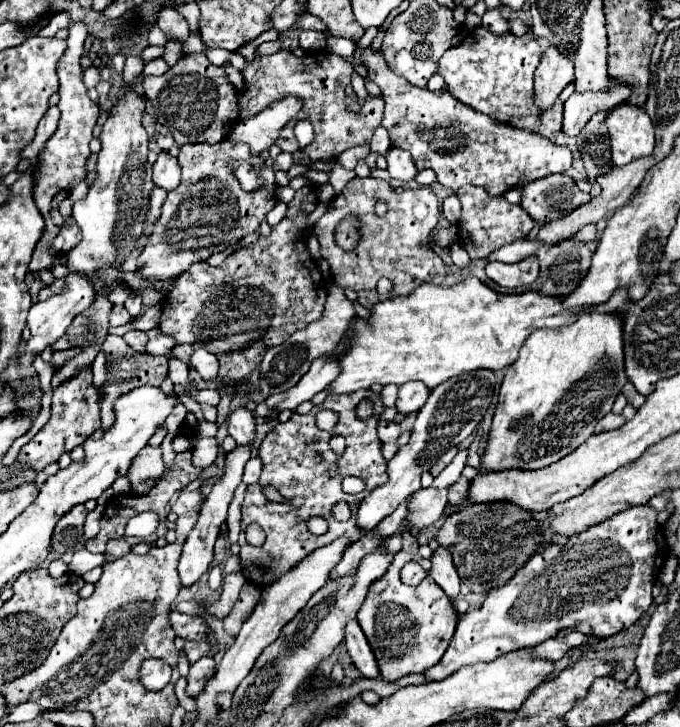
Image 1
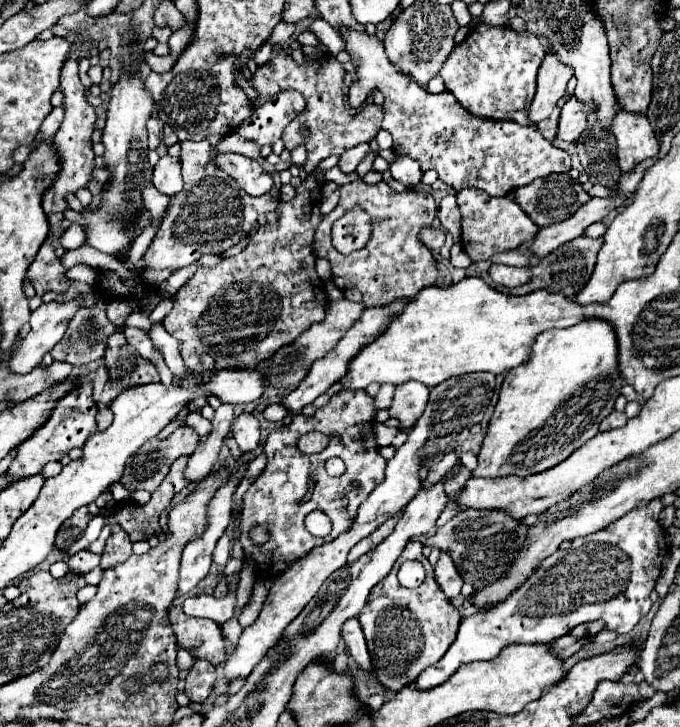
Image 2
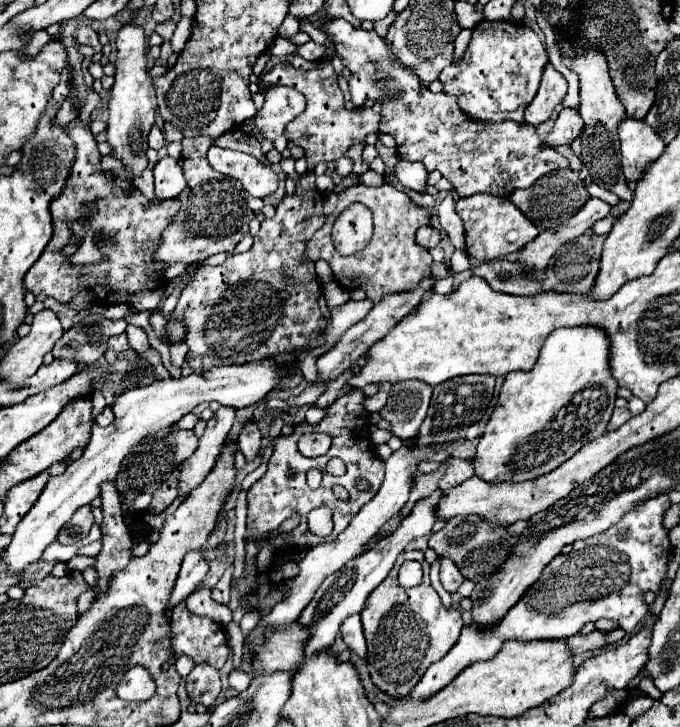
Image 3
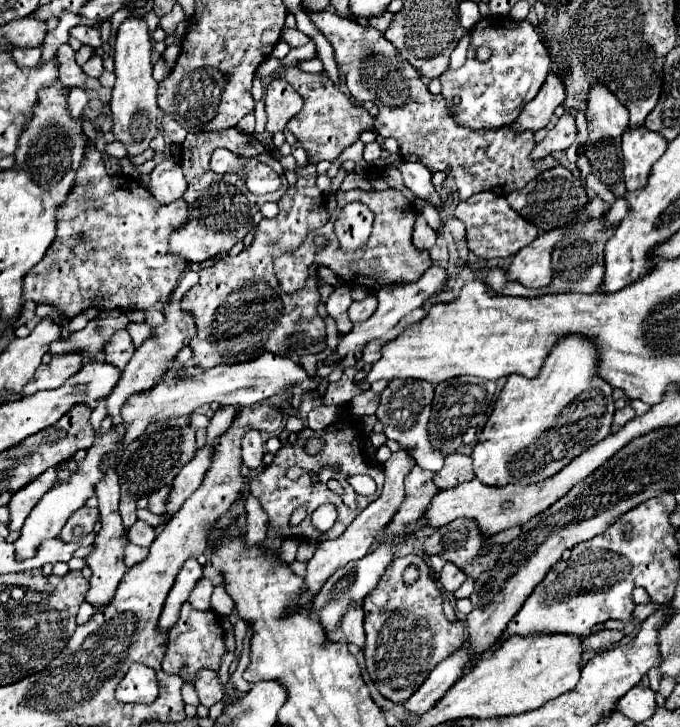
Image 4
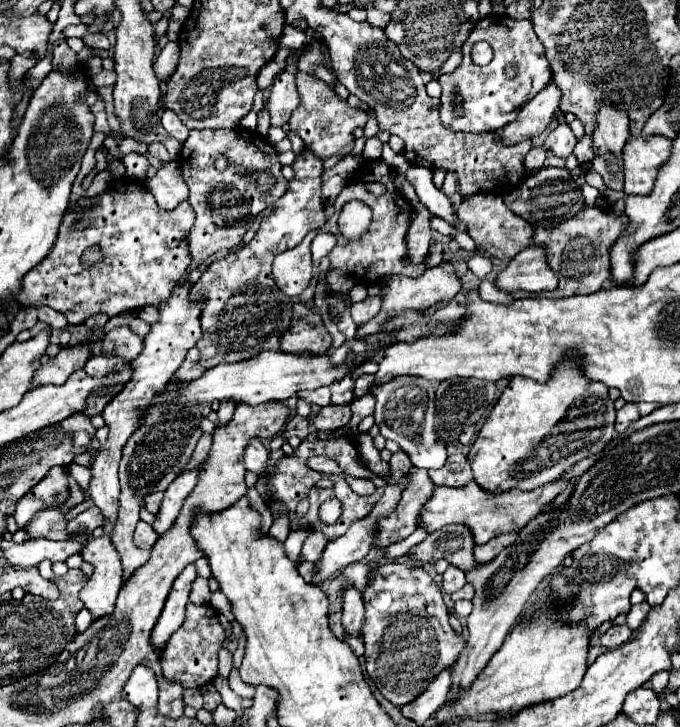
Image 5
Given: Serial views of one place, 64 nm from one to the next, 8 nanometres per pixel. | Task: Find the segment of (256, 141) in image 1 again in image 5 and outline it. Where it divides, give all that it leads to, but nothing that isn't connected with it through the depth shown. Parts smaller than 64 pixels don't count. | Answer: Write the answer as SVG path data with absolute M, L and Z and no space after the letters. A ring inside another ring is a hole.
M292 50L286 60L286 70L276 76L270 86L268 112L272 116L272 126L284 126L290 120L290 114L298 108L298 90L296 90L296 72L298 72L300 50Z

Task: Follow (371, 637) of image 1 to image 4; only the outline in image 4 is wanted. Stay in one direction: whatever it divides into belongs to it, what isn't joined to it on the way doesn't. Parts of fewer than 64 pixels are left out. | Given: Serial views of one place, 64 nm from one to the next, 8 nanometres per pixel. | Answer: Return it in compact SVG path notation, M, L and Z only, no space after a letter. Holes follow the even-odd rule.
M418 556L396 558L386 568L382 582L378 582L378 586L364 598L366 670L384 698L396 704L406 702L422 686L432 668L464 644L462 622L448 622L442 604L444 598L430 576L430 568ZM410 564L420 570L414 584L406 584L402 578Z

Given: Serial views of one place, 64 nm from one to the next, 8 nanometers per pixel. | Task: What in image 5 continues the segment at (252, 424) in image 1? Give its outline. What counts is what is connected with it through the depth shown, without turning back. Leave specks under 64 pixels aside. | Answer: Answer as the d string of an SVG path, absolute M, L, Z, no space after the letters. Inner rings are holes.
M258 440L250 442L244 454L244 462L250 472L256 472L258 476L266 476L268 474L268 448Z

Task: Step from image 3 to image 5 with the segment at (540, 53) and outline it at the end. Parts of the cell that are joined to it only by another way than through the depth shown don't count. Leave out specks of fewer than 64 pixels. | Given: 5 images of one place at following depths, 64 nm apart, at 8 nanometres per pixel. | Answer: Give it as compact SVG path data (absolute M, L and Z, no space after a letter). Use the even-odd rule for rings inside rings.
M492 14L476 22L476 28L470 32L468 40L462 46L462 64L452 72L440 76L442 94L440 96L440 120L446 128L454 132L496 132L506 124L514 122L520 108L544 86L552 82L552 70L546 62L540 40L534 34L534 28L526 20L512 20L506 14ZM486 40L494 48L494 60L488 66L476 66L470 60L470 48L478 42ZM516 64L518 76L508 80L506 66ZM458 88L462 94L462 110L464 116L454 118L452 90Z

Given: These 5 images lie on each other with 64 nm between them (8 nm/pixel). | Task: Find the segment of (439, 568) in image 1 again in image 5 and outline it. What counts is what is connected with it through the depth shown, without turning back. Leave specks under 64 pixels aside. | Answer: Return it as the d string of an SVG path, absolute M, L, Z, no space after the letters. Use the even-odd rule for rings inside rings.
M448 566L448 570L446 570L444 576L442 576L442 590L444 590L446 594L452 594L452 592L460 590L464 584L466 584L464 572L458 570L458 568L454 568L454 566Z

